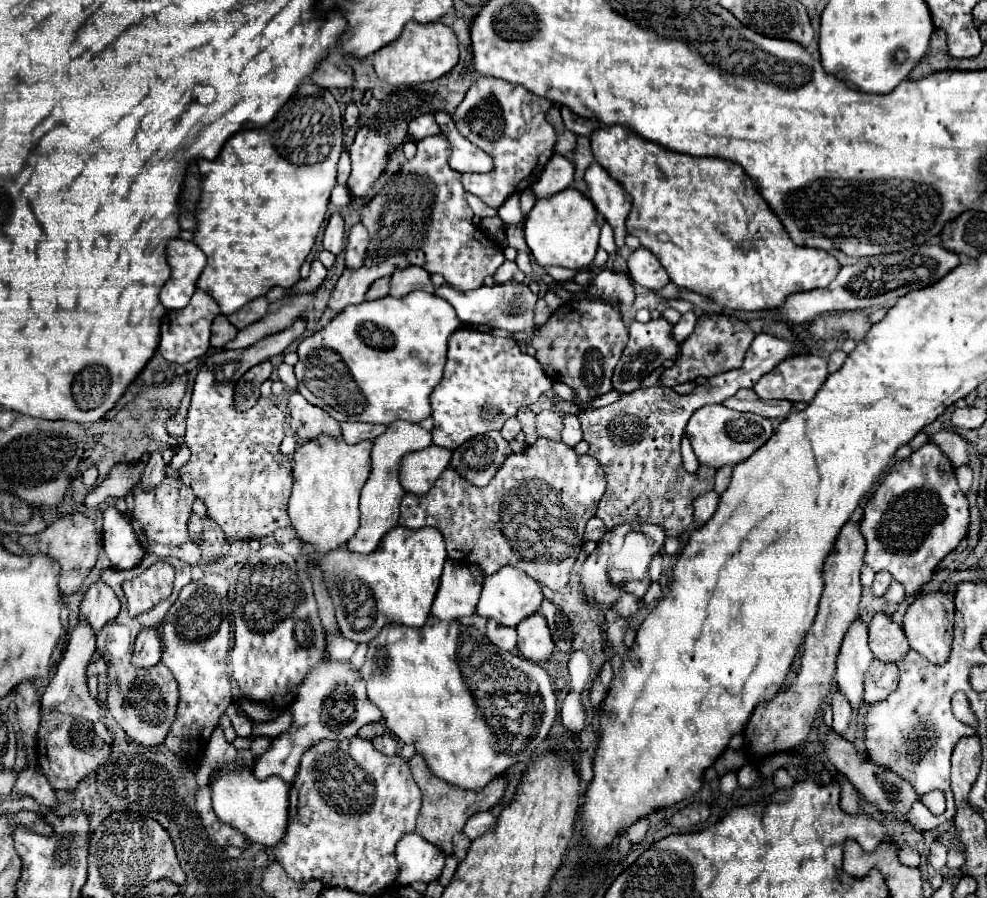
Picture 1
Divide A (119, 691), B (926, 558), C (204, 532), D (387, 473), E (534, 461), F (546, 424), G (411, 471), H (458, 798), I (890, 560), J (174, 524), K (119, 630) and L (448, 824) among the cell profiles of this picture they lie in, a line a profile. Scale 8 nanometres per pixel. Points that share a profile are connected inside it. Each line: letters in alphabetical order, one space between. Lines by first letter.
A K
B I
C
D
E
F
G
H L
J

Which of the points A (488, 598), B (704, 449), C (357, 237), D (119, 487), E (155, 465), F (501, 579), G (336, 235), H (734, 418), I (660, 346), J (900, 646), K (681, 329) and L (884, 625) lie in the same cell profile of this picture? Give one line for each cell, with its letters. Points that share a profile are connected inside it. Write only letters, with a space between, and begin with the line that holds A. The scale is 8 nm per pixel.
A F
B H
C
D
E
G
I
J L
K

